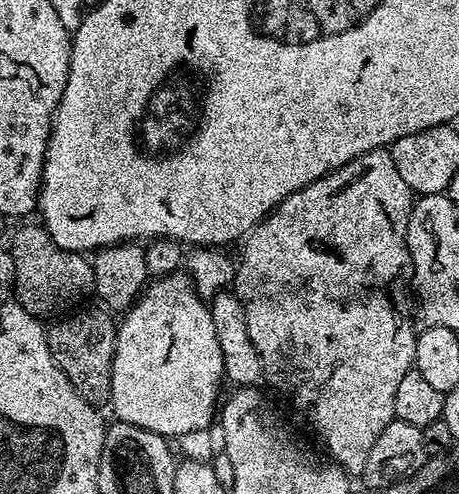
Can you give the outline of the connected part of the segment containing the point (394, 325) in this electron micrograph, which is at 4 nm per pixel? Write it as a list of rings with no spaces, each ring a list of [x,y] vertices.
[[[390,149],[370,150],[349,160],[344,166],[330,170],[315,182],[305,184],[305,188],[293,192],[263,221],[252,228],[251,233],[246,235],[242,243],[244,246],[239,258],[237,254],[233,292],[237,300],[241,300],[241,308],[245,308],[245,325],[249,328],[249,340],[253,340],[253,348],[257,348],[257,356],[261,356],[265,382],[268,382],[273,389],[280,390],[285,397],[295,398],[296,404],[307,413],[308,420],[315,425],[320,440],[327,445],[326,453],[348,472],[362,471],[366,467],[369,452],[373,444],[377,444],[377,436],[381,436],[381,432],[385,432],[387,425],[396,421],[397,387],[401,385],[405,372],[412,370],[415,365],[417,330],[409,317],[409,283],[413,275],[411,253],[407,247],[407,225],[412,205],[413,191],[409,188],[409,184],[405,184],[401,172],[397,172],[397,164],[393,164]]]

